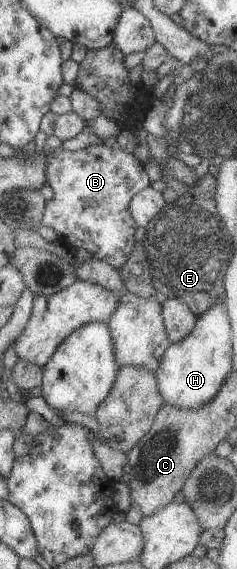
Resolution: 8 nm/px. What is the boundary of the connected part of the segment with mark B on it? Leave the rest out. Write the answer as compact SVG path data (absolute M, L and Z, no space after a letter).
M102 142L87 145L76 151L63 150L62 146L54 148L46 156L44 175L46 184L51 187L52 196L51 199L46 200L41 226L51 228L59 238L65 238L65 242L71 248L85 250L93 258L106 262L115 270L119 270L135 244L133 232L137 226L128 207L130 200L137 192L149 186L149 180L143 167L143 163L135 155L123 152L119 148L109 148Z

